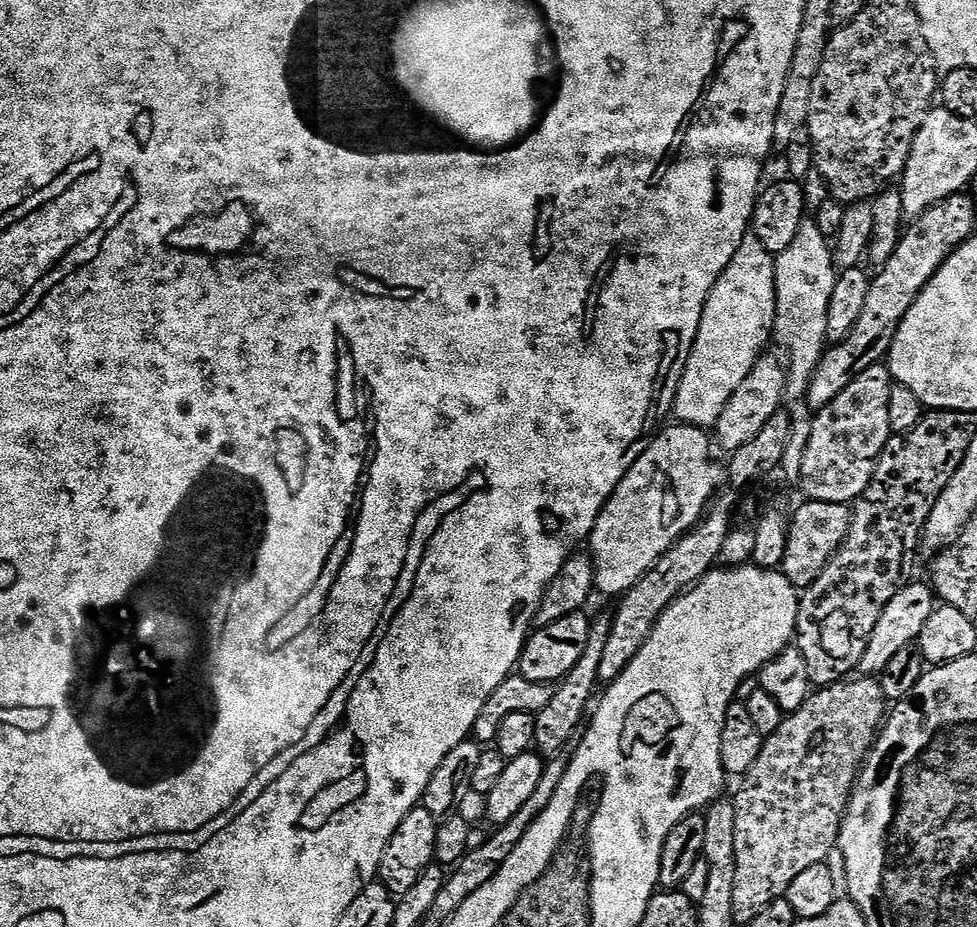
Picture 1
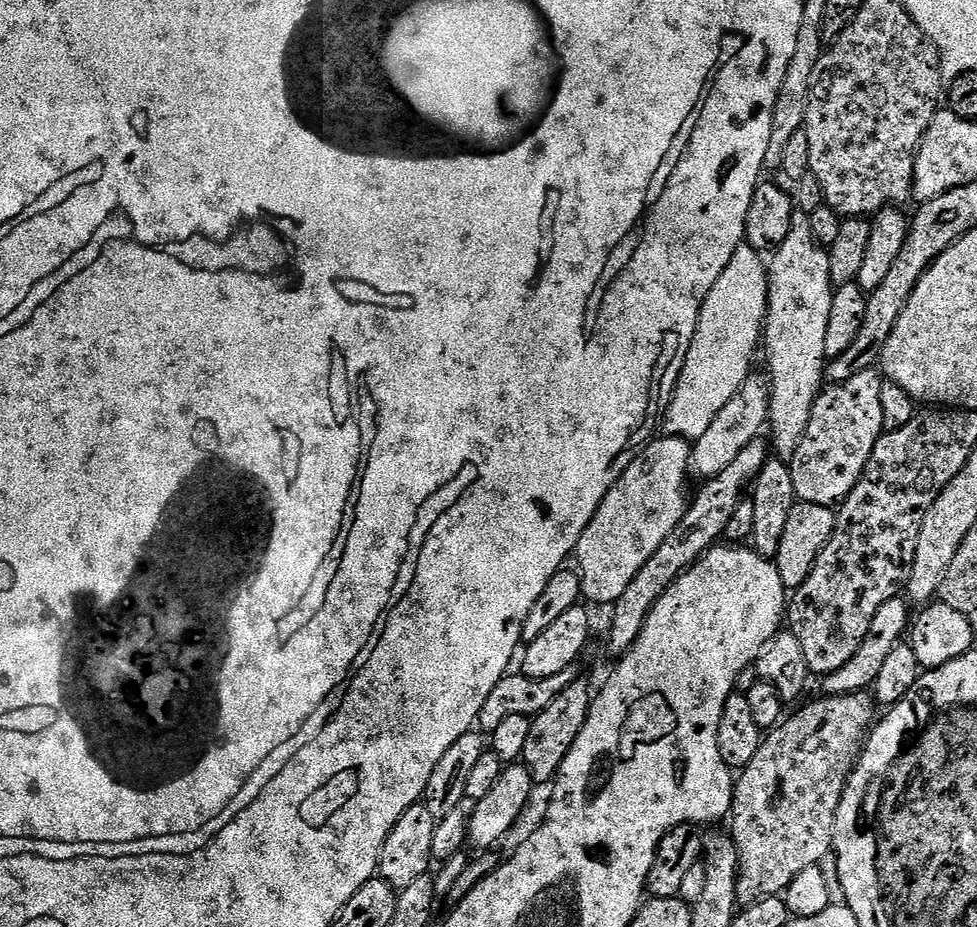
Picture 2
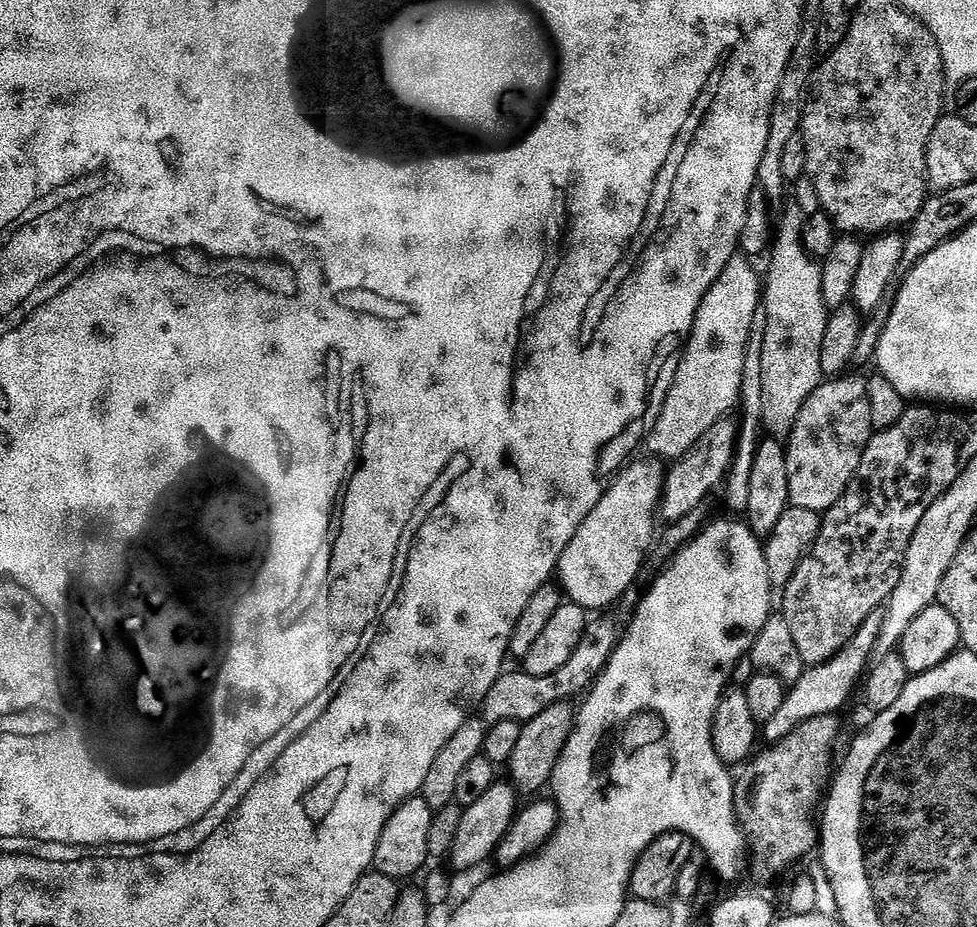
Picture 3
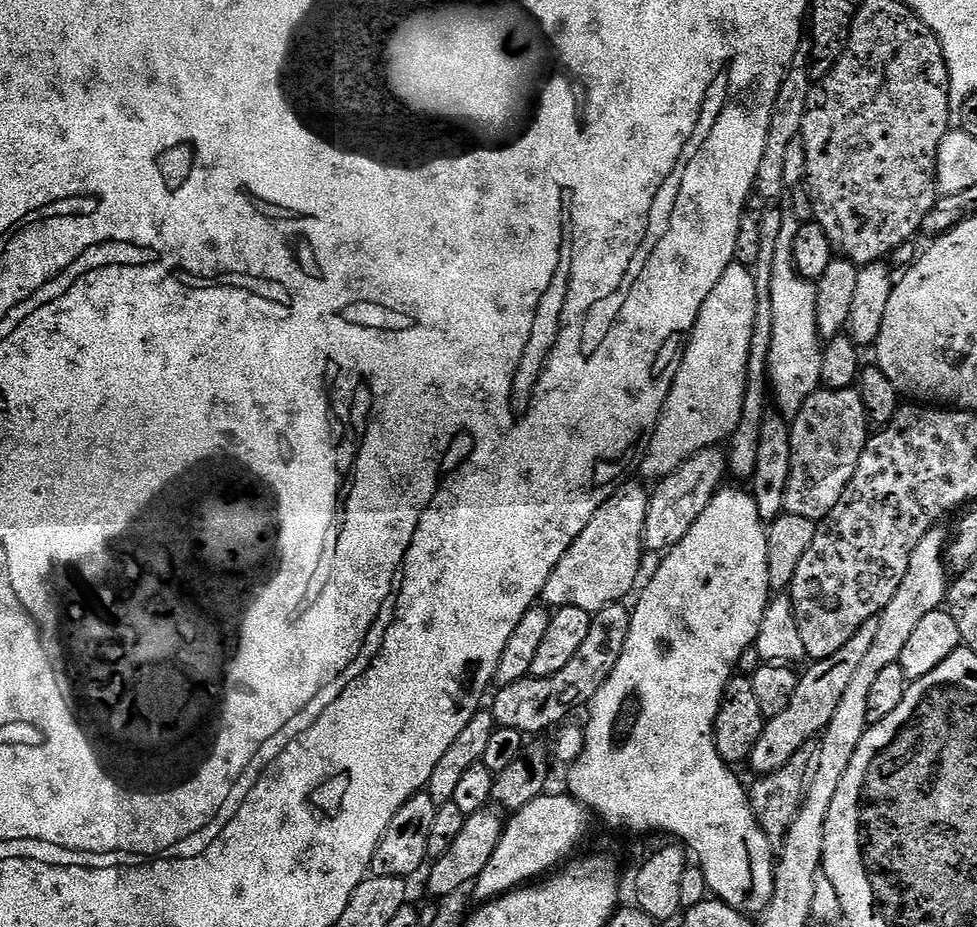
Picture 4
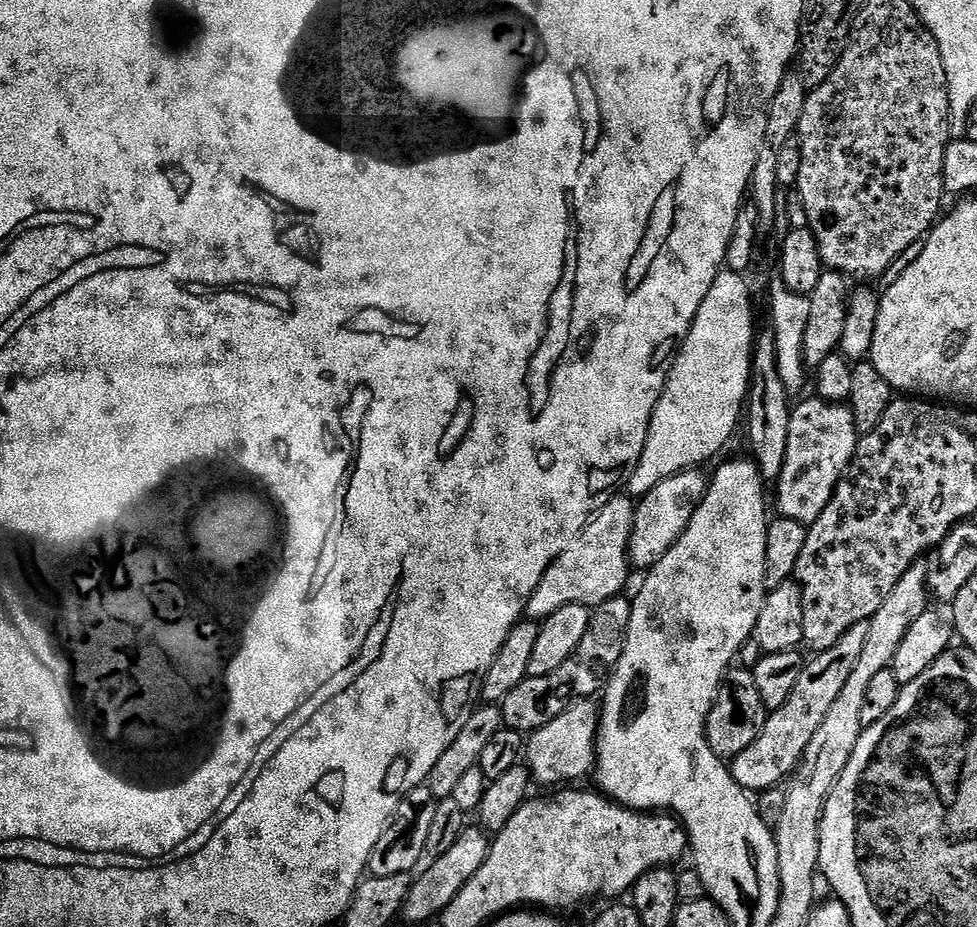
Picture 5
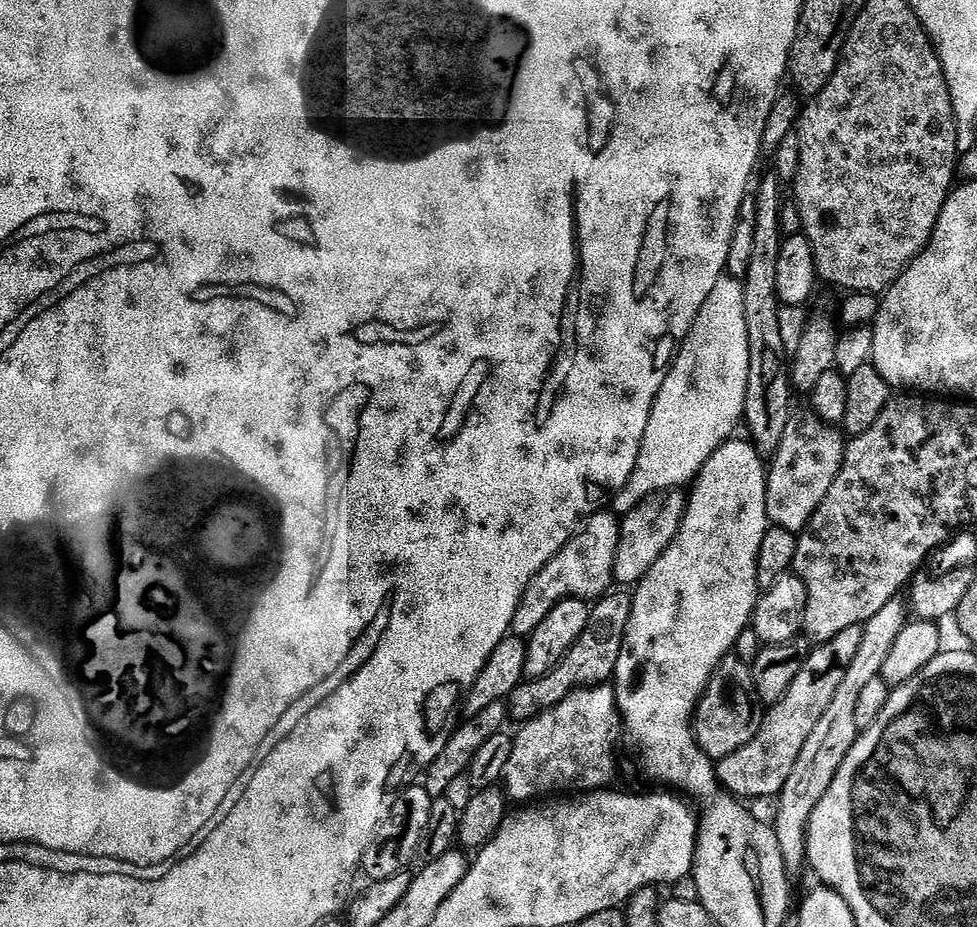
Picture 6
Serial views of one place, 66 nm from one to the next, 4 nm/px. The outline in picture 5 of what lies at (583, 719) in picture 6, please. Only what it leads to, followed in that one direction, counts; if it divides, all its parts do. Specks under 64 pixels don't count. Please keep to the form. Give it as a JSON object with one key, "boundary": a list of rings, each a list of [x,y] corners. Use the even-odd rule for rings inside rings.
{"boundary":[[[577,702],[571,708],[567,708],[554,722],[546,722],[546,726],[531,733],[526,740],[526,764],[532,773],[533,781],[539,784],[556,784],[552,786],[564,786],[567,780],[580,780],[583,776],[591,777],[596,766],[596,739],[600,733],[599,707],[595,708],[592,702]]]}

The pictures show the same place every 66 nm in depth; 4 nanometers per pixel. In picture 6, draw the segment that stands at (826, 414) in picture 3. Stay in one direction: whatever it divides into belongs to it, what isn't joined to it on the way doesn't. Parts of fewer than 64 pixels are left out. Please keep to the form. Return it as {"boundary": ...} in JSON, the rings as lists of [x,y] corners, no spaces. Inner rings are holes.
{"boundary":[[[811,418],[793,423],[780,443],[780,449],[771,459],[768,468],[768,519],[777,528],[785,528],[797,534],[803,533],[812,523],[812,518],[822,506],[824,499],[830,494],[830,486],[838,478],[844,468],[846,436],[839,427],[827,420]]]}

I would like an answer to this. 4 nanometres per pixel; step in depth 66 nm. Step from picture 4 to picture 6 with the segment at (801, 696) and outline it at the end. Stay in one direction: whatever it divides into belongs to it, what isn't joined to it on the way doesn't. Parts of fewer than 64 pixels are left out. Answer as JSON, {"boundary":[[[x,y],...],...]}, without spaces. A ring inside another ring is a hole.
{"boundary":[[[850,630],[836,636],[831,641],[825,641],[817,647],[819,648],[817,652],[815,650],[809,651],[808,660],[801,666],[801,670],[798,672],[798,676],[794,678],[788,693],[777,704],[773,704],[767,709],[764,725],[760,727],[755,738],[746,746],[742,746],[742,750],[730,754],[716,764],[716,776],[719,777],[721,785],[727,791],[737,798],[745,798],[744,796],[779,797],[780,792],[790,778],[790,774],[794,774],[794,766],[802,754],[802,746],[806,746],[810,734],[814,734],[814,726],[818,726],[822,714],[826,714],[826,710],[830,710],[830,702],[834,698],[834,694],[837,693],[837,687],[840,684],[840,671],[842,668],[840,656],[845,653],[845,656],[850,658],[856,656],[859,645],[860,639],[857,633]]]}

